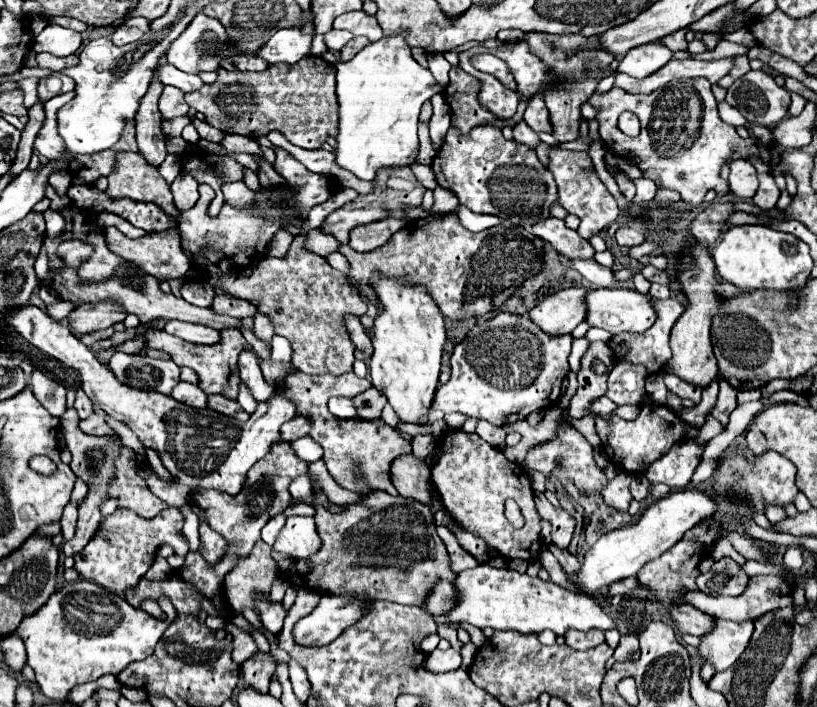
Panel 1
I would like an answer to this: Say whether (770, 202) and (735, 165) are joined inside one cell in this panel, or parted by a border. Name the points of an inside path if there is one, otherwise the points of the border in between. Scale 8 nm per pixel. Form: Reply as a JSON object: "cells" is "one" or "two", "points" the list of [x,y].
{"cells":"two","points":[[750,201],[756,195],[757,189],[759,188],[758,171],[756,170],[756,168],[754,168],[754,166]]}

